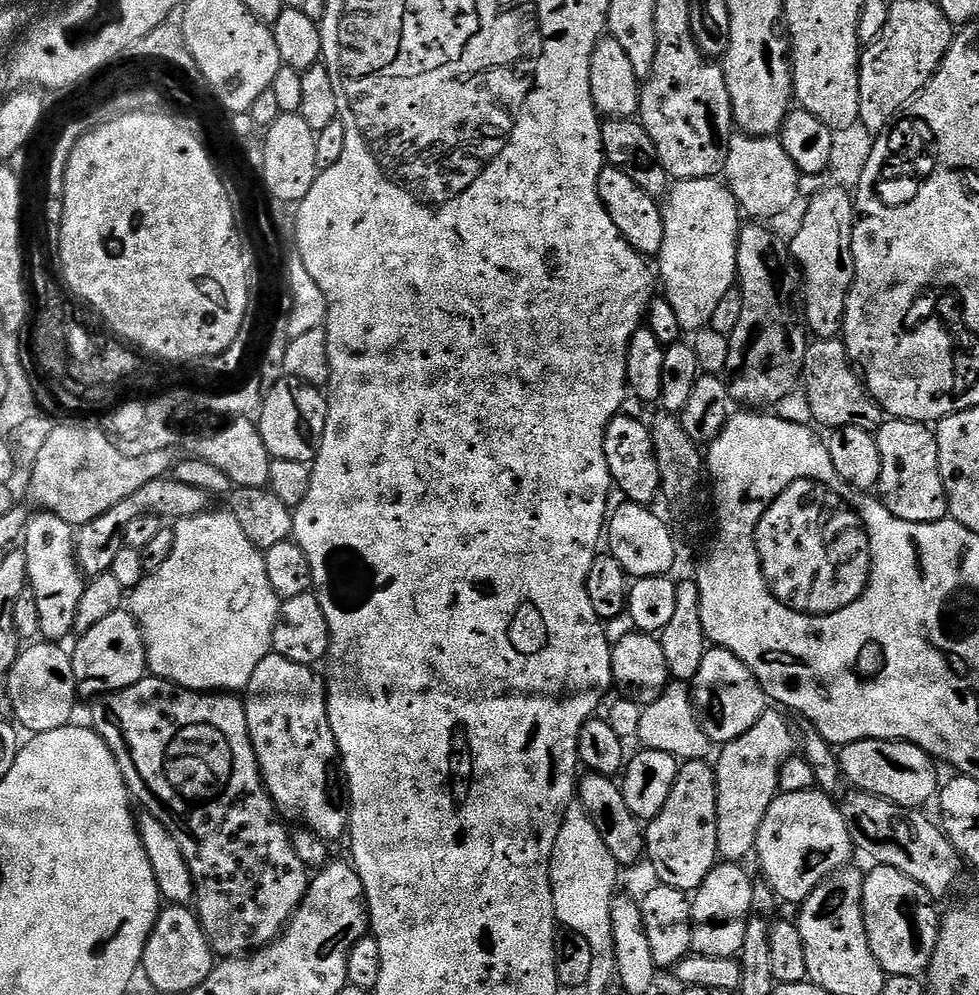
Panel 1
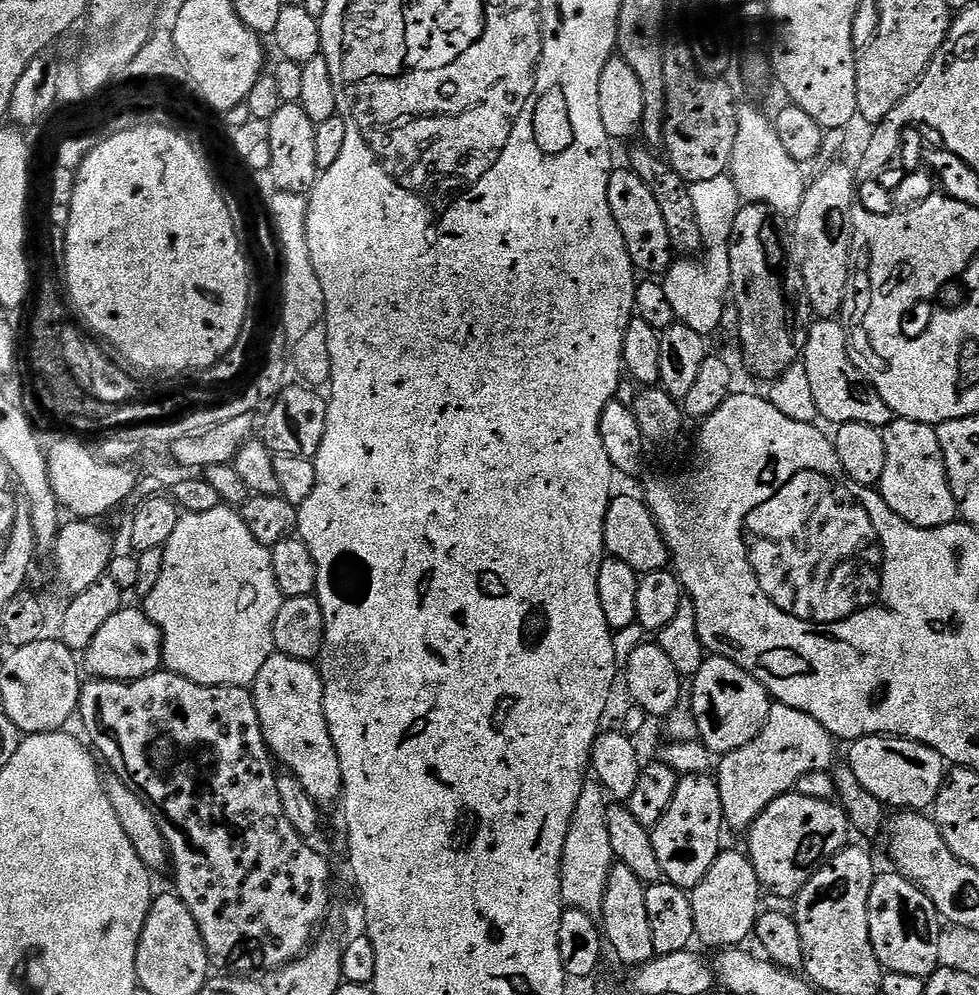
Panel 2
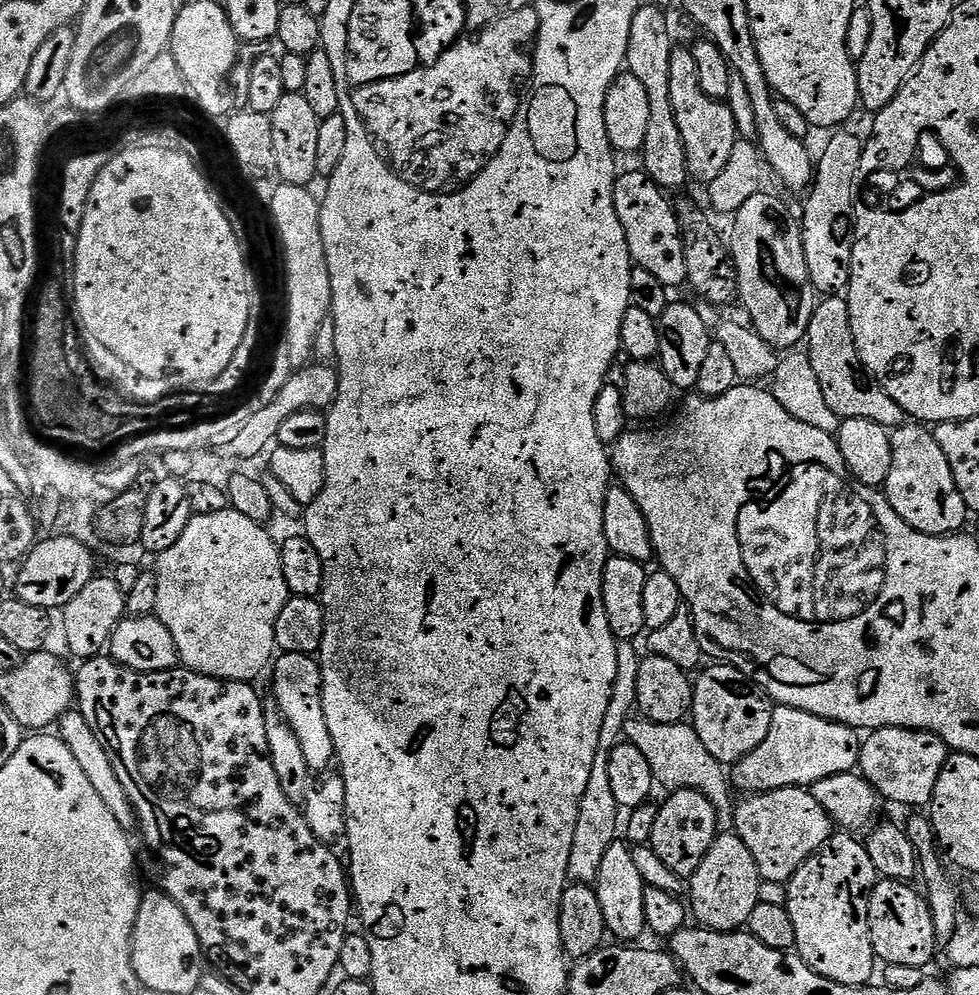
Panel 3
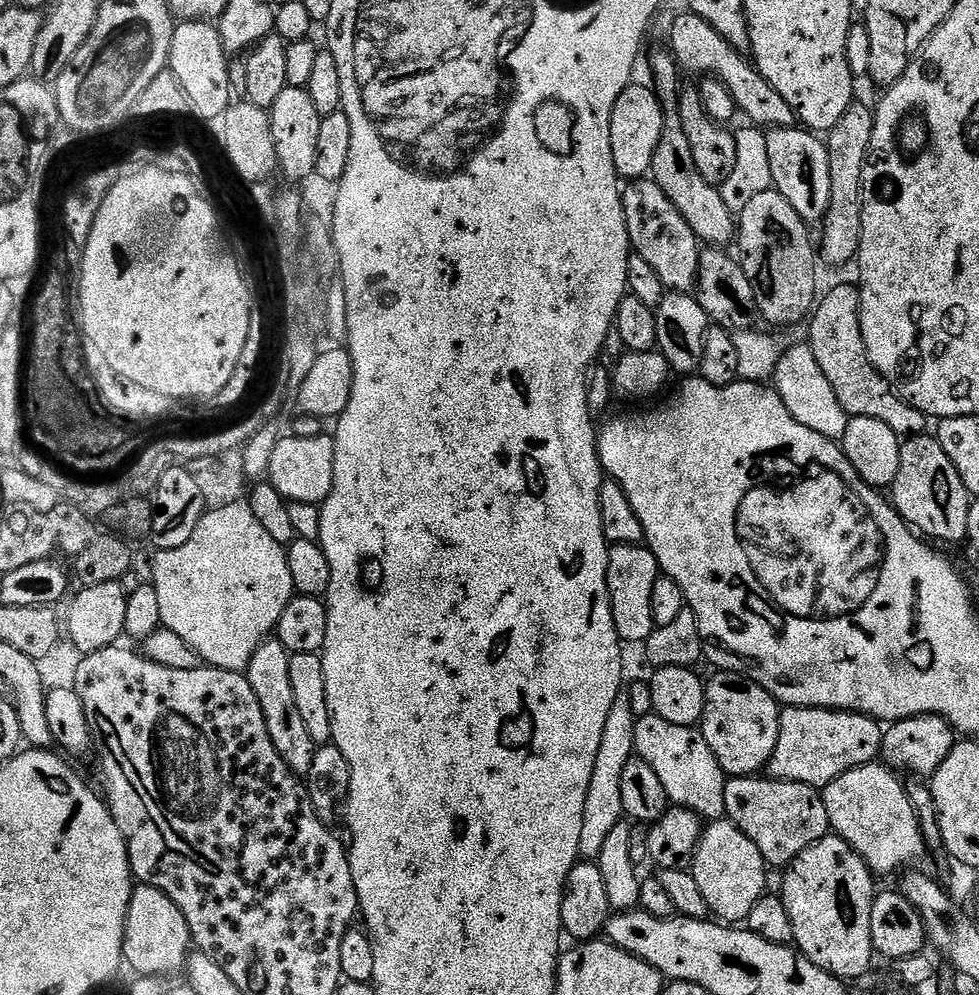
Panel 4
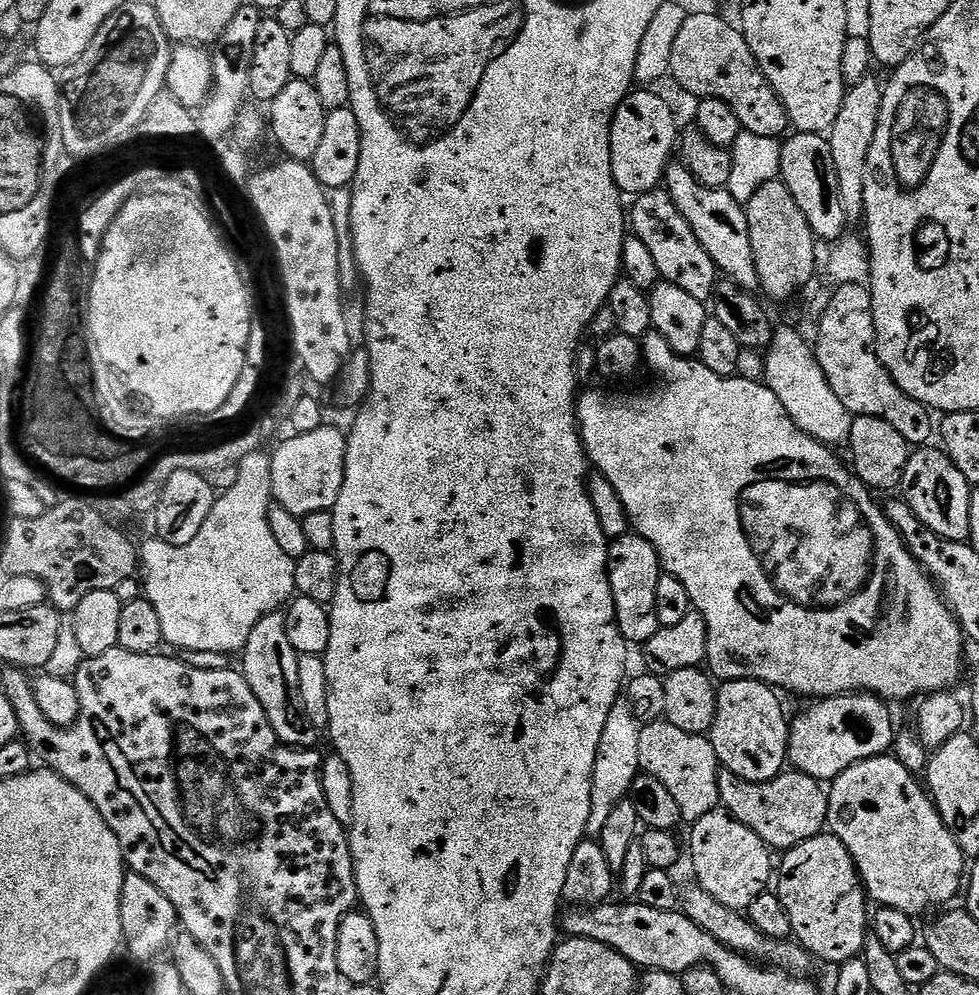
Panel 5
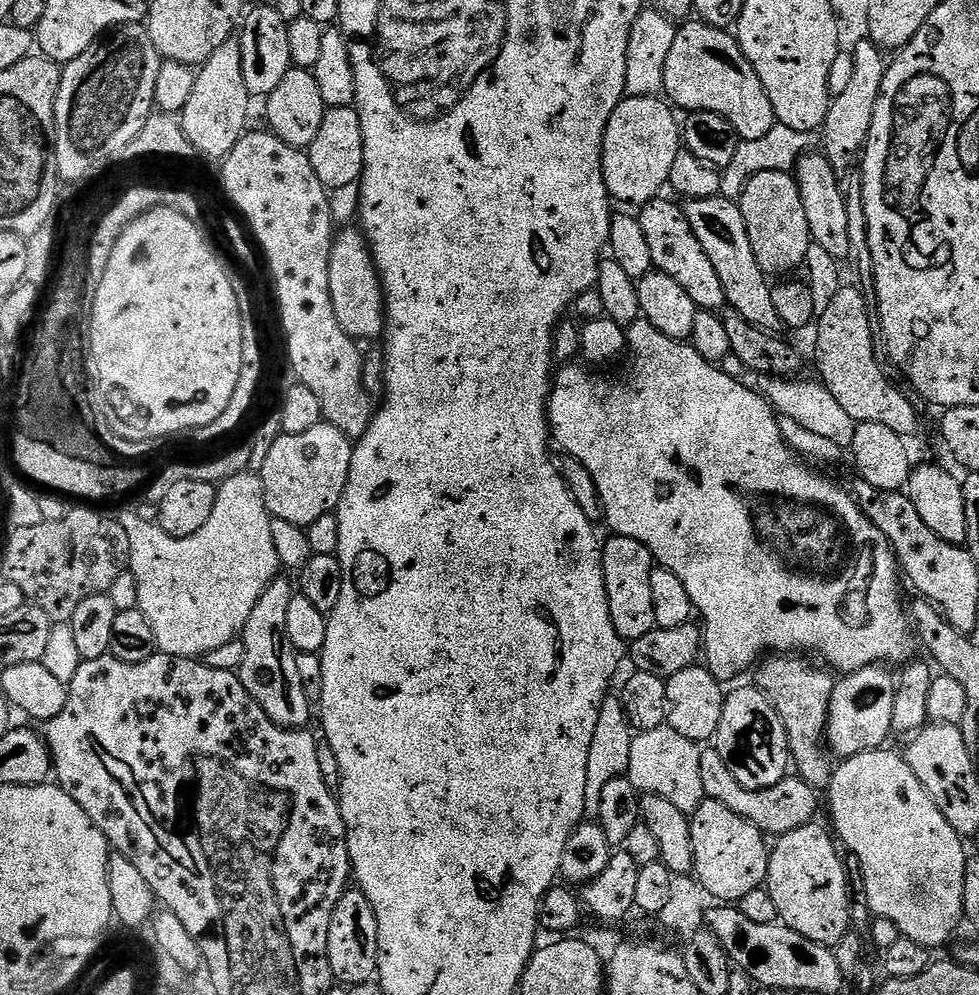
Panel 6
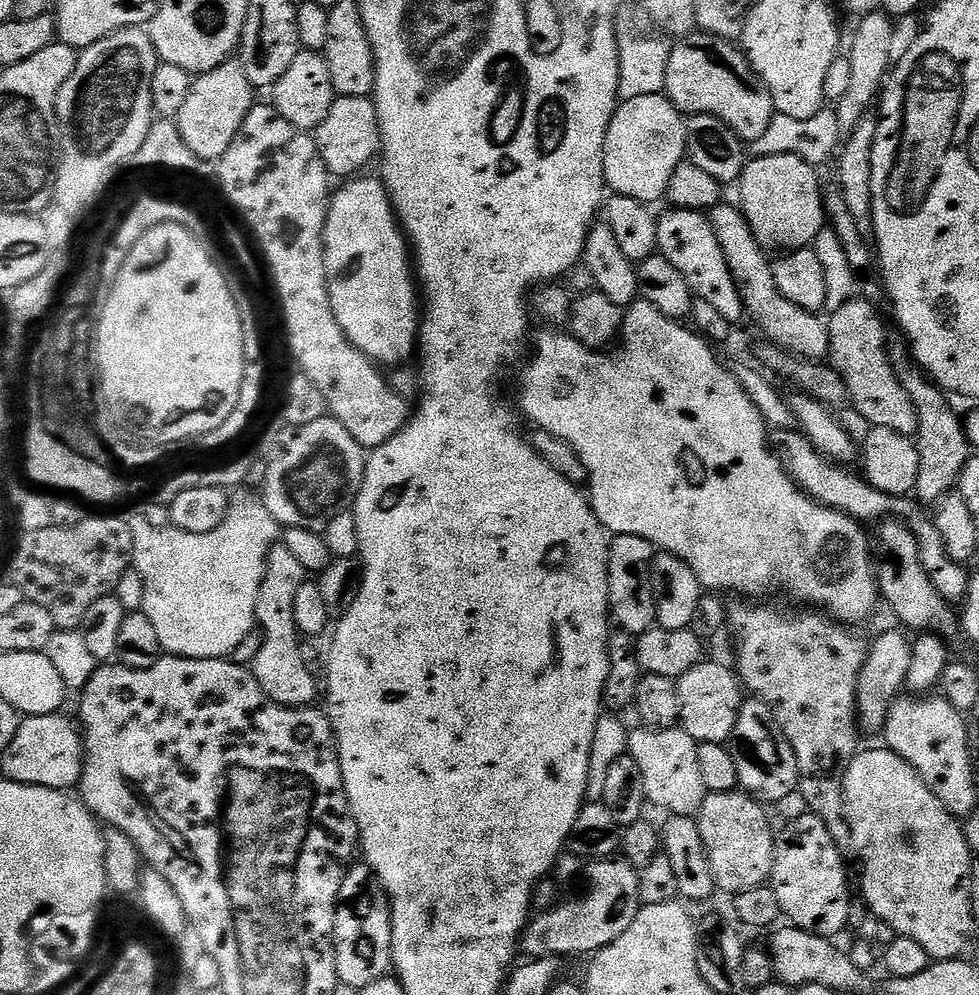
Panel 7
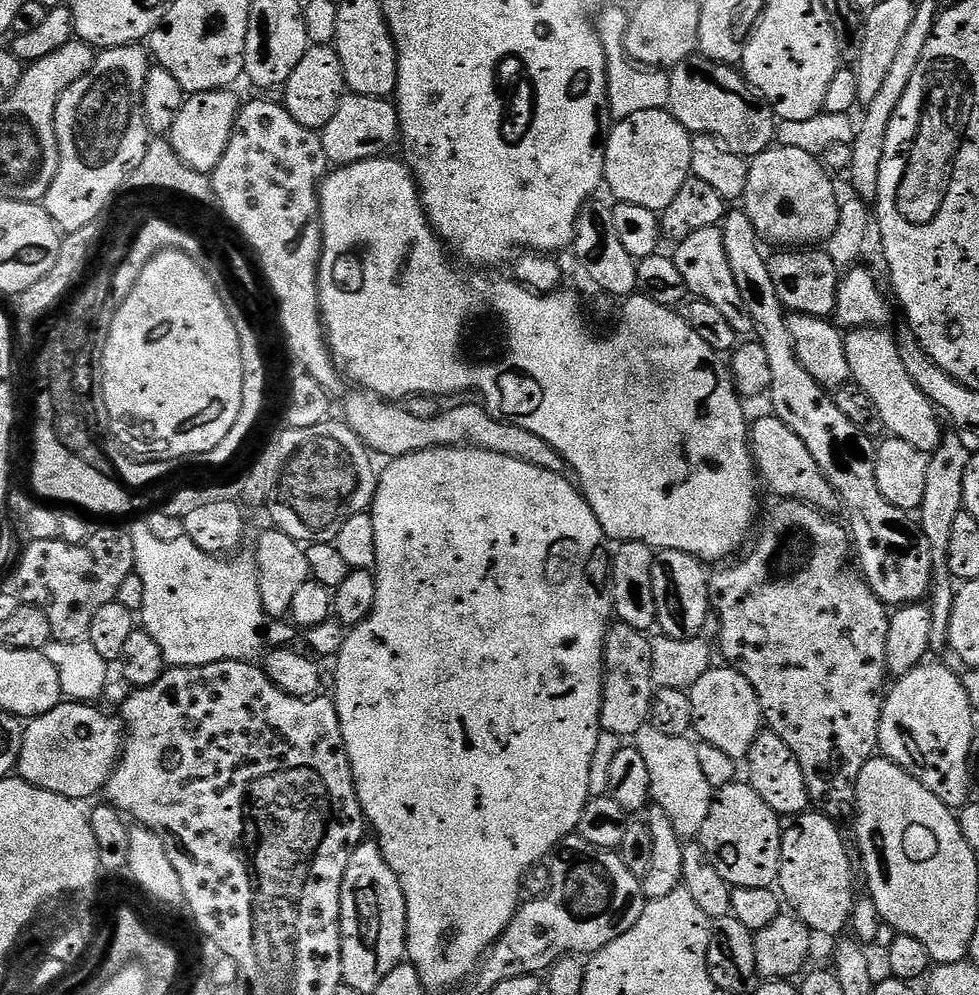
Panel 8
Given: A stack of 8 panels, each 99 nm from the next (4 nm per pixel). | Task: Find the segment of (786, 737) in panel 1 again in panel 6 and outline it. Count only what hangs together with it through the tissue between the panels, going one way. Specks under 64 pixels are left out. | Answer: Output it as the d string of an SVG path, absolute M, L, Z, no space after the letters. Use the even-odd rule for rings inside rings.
M884 666L863 668L841 675L836 680L836 689L832 692L832 706L828 711L826 744L837 757L847 758L875 748L884 748L888 736L893 735L898 680L886 669Z

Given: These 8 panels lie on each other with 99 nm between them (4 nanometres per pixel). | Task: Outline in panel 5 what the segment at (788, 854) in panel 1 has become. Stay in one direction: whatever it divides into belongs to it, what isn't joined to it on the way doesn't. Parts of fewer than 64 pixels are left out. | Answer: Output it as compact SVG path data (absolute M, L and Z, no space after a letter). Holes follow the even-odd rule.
M785 770L770 782L755 784L721 771L718 778L720 803L742 826L750 826L769 849L787 850L821 835L828 823L828 793L821 781L795 770Z

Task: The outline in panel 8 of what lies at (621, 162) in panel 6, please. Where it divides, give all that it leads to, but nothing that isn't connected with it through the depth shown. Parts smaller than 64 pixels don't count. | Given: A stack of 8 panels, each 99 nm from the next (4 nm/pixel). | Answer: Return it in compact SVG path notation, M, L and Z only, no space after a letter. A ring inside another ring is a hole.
M662 108L630 114L630 118L617 120L611 126L612 133L607 133L604 144L606 188L621 204L646 206L646 210L657 214L664 212L682 190L682 182L692 175L692 136L671 112Z

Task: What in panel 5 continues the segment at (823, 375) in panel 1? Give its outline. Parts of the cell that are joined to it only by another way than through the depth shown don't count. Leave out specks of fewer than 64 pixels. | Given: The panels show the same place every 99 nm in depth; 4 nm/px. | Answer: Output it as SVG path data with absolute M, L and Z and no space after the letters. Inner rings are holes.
M857 282L836 289L826 312L815 325L814 349L822 373L834 394L853 417L869 416L890 422L909 446L924 446L934 436L933 413L924 404L910 398L894 382L876 353L876 331L872 317L872 294Z

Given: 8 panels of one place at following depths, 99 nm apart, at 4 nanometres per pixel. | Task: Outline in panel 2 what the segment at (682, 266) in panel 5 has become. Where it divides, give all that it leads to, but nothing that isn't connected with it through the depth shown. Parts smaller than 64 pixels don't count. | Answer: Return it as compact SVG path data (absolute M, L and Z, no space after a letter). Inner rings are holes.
M617 167L610 174L610 214L614 214L618 230L622 230L626 250L637 273L647 274L652 278L663 277L674 263L674 249L666 230L666 222L662 219L662 210L658 210L658 201L654 194L650 194L650 186L646 186L646 182L642 182L642 178L638 178L638 174L634 174L631 167L623 167Z

